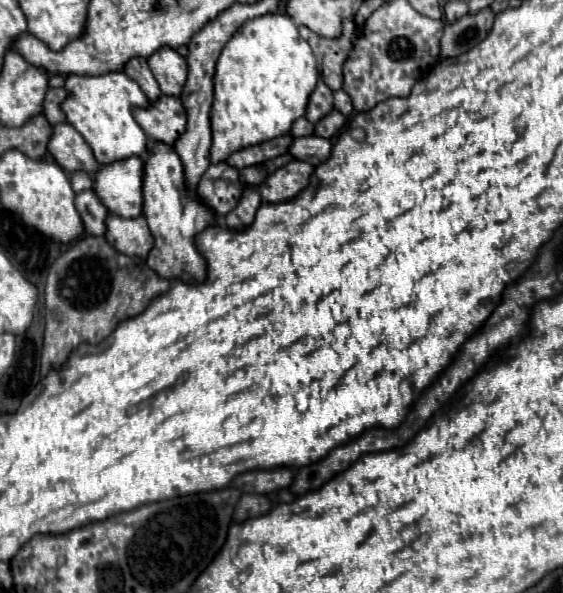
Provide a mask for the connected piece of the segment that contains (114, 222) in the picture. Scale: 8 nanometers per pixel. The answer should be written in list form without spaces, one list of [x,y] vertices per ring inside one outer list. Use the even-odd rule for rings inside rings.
[[[110,214],[106,224],[108,224],[106,240],[122,254],[146,258],[148,252],[152,250],[154,238],[150,234],[150,228],[144,216],[128,220],[128,218]]]

